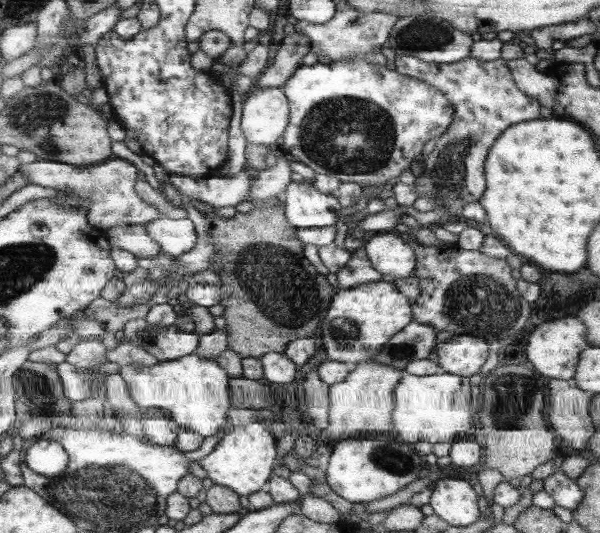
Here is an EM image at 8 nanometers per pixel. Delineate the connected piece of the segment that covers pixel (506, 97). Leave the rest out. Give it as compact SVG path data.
M401 56L395 58L391 66L401 74L412 75L437 88L452 103L452 122L443 134L435 138L433 150L420 163L422 173L415 177L414 188L417 198L435 198L448 209L449 215L459 215L466 204L478 201L484 194L484 162L496 138L518 122L545 118L545 107L516 87L507 62L501 58L481 62L467 56L459 62L437 64Z

